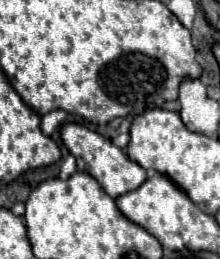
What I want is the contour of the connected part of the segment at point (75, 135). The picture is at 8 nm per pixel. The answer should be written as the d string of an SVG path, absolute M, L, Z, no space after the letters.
M65 123L61 127L61 139L67 145L67 149L71 151L71 155L75 155L77 169L87 171L91 177L95 177L99 181L99 185L107 191L107 195L111 195L113 199L117 199L123 193L135 191L139 185L143 185L143 181L147 177L145 169L139 167L139 163L131 161L123 153L123 149L119 149L117 145L111 143L111 139L105 139L97 131L91 131L83 125L77 125L77 123Z

